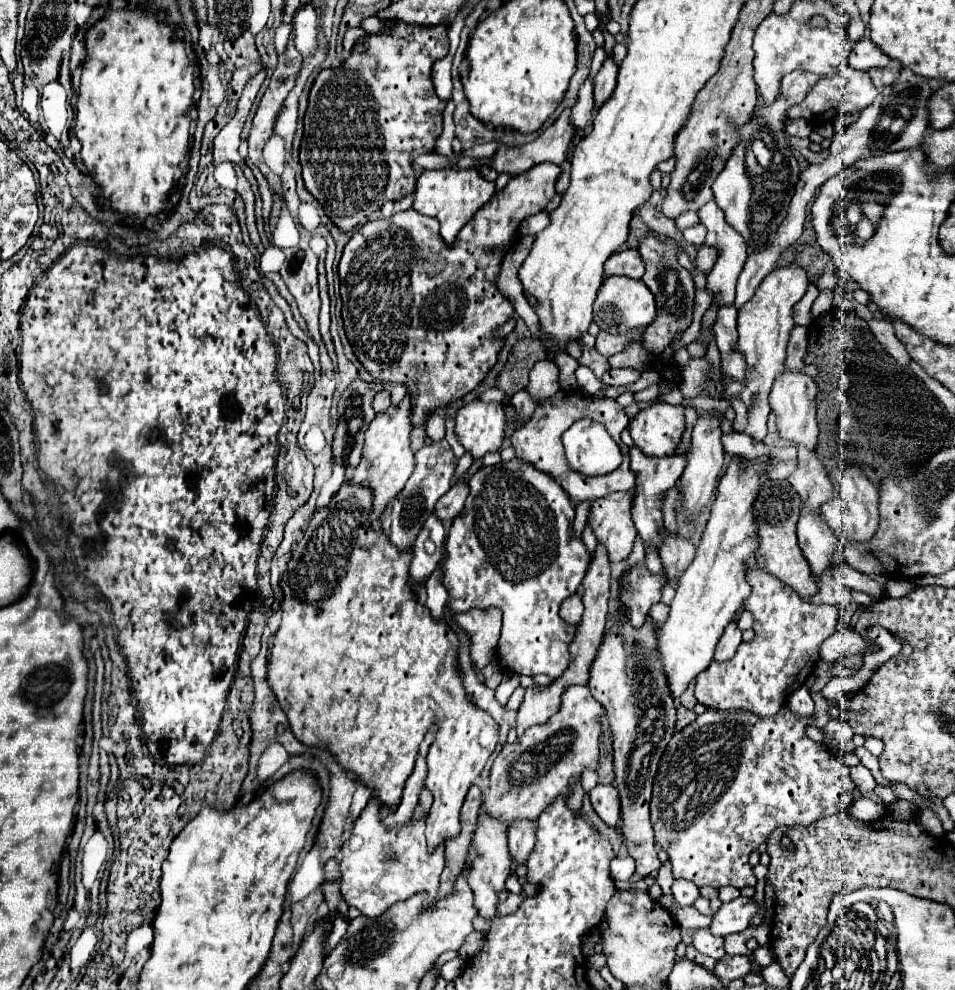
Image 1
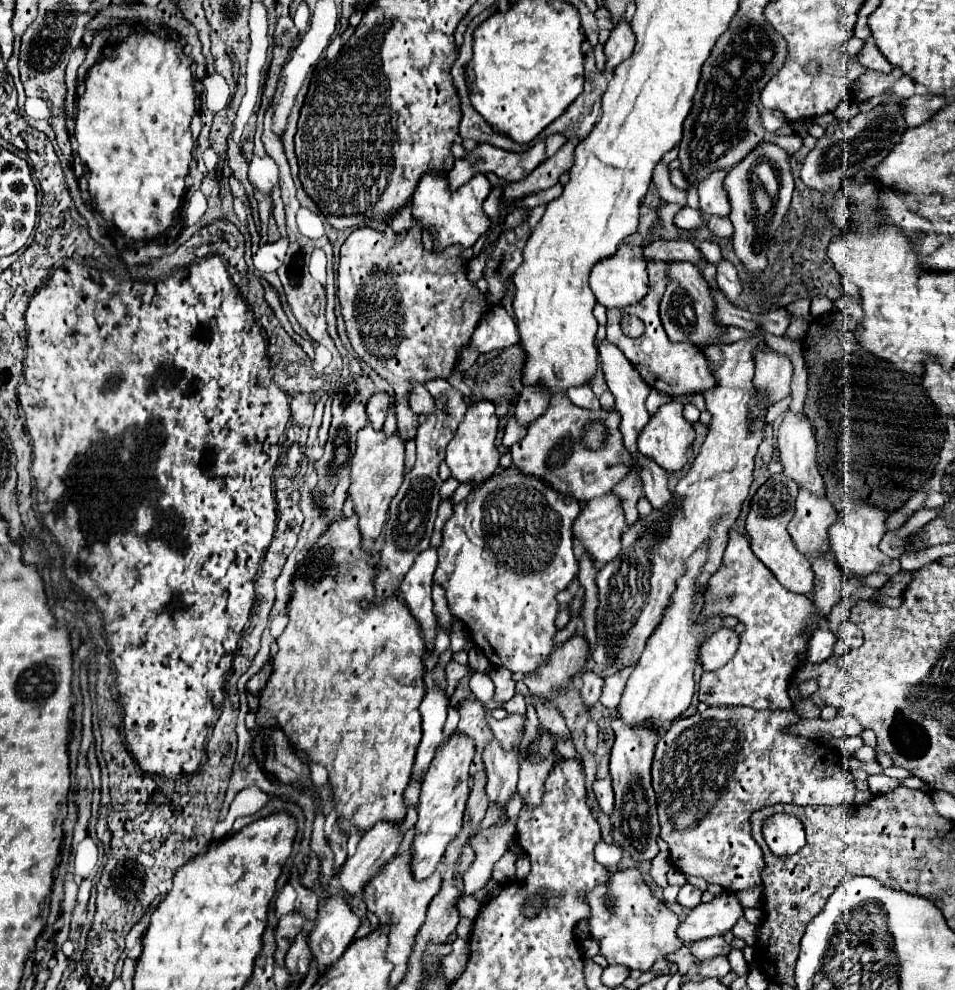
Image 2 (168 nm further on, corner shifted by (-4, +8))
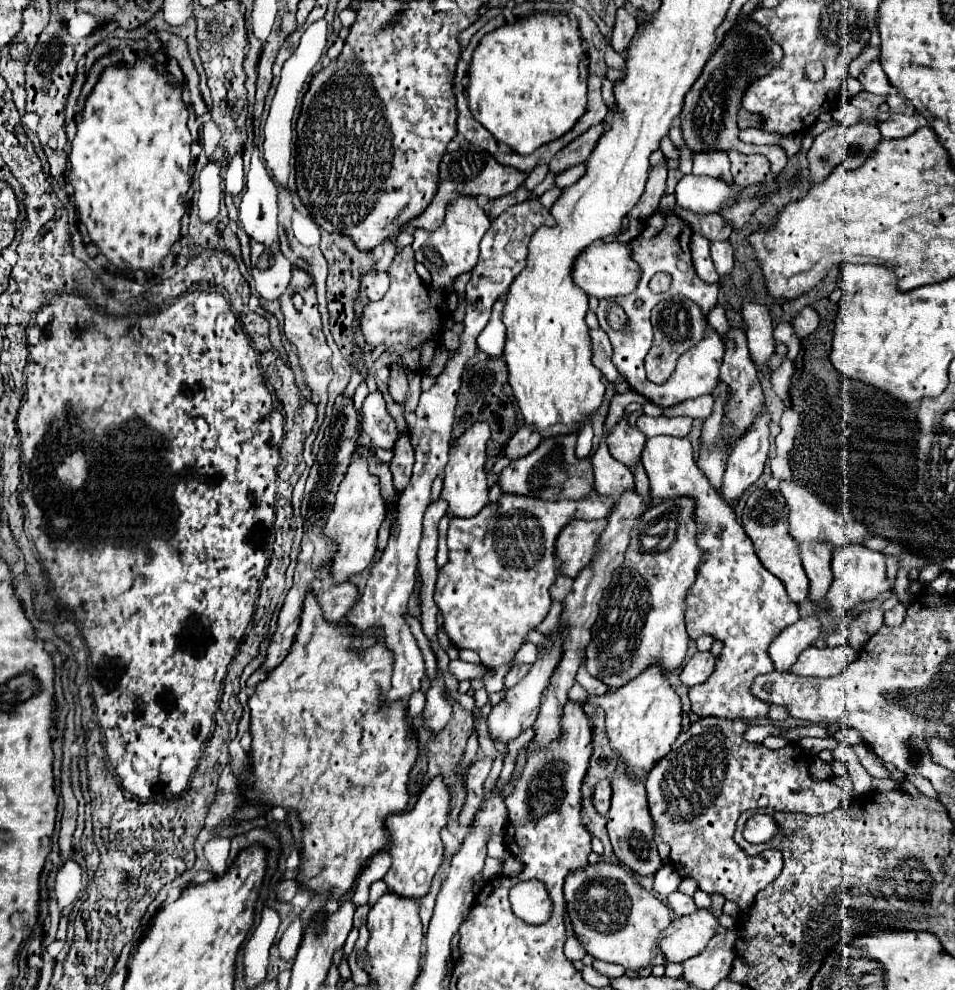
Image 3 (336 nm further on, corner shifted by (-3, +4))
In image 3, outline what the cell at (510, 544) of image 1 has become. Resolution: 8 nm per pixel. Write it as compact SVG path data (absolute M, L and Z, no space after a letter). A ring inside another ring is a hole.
M501 495L501 501L493 509L493 517L487 519L487 535L483 545L477 545L475 539L465 539L463 547L457 551L449 551L449 563L439 569L439 579L435 585L435 603L443 611L445 617L445 633L453 641L457 649L473 649L479 653L481 663L485 667L499 667L511 665L515 653L523 645L525 635L537 627L549 613L551 595L549 587L557 579L557 557L555 557L555 539L559 531L573 519L603 519L615 507L611 497L585 497L581 501L541 501L535 499L537 507L533 505L533 497L521 495Z

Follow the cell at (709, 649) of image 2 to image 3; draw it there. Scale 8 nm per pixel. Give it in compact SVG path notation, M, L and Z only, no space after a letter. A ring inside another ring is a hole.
M695 653L687 665L681 671L681 683L685 687L693 687L693 685L701 685L709 679L709 675L715 669L715 657L711 653Z

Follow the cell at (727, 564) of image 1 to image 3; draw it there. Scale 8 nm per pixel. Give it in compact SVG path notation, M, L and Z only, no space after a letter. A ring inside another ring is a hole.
M649 667L621 689L601 696L590 696L589 704L601 705L607 717L607 737L613 753L625 765L625 771L635 779L645 779L649 769L665 757L673 741L681 733L681 699L671 689L667 673L659 667Z

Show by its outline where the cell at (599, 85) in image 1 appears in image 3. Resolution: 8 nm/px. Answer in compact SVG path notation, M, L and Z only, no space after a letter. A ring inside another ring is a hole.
M621 7L617 11L617 23L613 27L613 37L611 37L611 47L617 51L617 53L625 53L625 49L629 47L629 41L633 39L637 31L637 17L629 15L625 11L625 7Z

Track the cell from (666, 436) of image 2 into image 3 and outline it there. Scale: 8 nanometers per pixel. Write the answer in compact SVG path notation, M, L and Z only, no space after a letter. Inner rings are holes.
M653 437L647 439L643 449L643 467L649 477L649 489L651 497L657 497L661 501L673 499L673 497L691 497L695 501L695 513L697 519L697 541L699 549L703 551L703 561L697 567L697 579L689 589L687 597L687 609L685 609L685 627L689 637L701 637L711 635L723 643L723 649L719 653L719 667L715 667L715 673L707 679L707 683L697 685L689 689L691 709L701 717L725 717L725 719L763 719L769 711L767 703L761 703L749 693L749 685L757 675L769 673L773 669L773 663L767 655L769 643L789 625L793 625L799 619L799 607L789 601L783 583L771 575L761 561L757 559L751 539L743 531L743 527L737 523L733 509L719 497L719 493L711 487L705 473L695 465L693 461L693 449L687 437Z

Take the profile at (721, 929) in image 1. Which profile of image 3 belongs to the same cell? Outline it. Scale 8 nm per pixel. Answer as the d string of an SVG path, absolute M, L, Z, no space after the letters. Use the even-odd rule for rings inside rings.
M695 911L687 917L675 917L661 933L661 953L669 963L683 963L689 957L699 955L707 941L715 935L719 923L707 911Z

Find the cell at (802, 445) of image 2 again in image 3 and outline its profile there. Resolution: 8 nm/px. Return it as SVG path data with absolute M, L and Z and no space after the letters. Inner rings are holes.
M783 481L779 487L781 495L787 501L789 507L789 535L799 541L799 543L831 543L835 549L839 545L853 545L853 543L863 543L867 529L853 521L847 515L837 513L835 509L823 505L813 493L809 493L803 485L795 481Z

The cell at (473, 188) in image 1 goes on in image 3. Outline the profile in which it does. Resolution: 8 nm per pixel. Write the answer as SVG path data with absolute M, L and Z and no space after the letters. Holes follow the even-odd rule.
M459 197L453 203L449 203L447 215L443 225L437 231L415 231L413 237L413 251L415 251L415 261L423 263L427 271L431 273L431 283L435 289L441 289L443 293L453 293L453 283L461 273L471 271L477 265L479 257L479 241L489 229L489 219L483 213L483 209L477 205L475 197Z

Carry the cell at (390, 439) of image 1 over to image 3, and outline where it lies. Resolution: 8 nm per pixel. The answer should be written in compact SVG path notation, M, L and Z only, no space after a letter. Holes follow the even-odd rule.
M365 445L359 459L351 457L351 465L337 491L333 511L323 527L323 535L327 535L337 545L337 551L329 559L329 573L335 585L349 581L353 575L365 571L371 565L377 551L377 531L385 519L385 503L381 497L379 479L369 473L369 463L367 463L369 451L371 447Z

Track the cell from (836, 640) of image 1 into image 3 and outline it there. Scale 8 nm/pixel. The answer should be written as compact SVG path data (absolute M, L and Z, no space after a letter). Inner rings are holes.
M848 644L843 647L807 647L799 659L789 669L793 675L801 677L833 677L841 673L847 663L853 662L859 653Z

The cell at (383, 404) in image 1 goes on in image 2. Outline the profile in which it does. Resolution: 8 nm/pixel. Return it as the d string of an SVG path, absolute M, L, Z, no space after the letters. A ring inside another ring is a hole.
M380 391L380 393L374 393L366 405L366 411L368 411L368 419L370 419L370 425L374 429L382 429L384 425L384 419L386 419L386 413L388 413L388 407L390 407L390 395Z

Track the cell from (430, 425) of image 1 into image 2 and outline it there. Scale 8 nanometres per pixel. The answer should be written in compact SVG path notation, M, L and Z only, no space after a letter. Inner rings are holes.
M416 385L410 393L410 407L418 415L426 415L426 413L430 413L430 409L434 409L434 397L428 393L426 387Z

